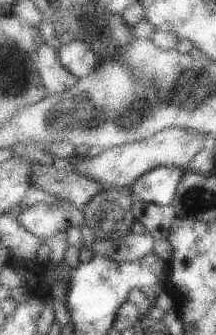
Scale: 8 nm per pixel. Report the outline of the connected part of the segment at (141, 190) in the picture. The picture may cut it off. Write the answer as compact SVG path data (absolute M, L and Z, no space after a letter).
M170 166L150 170L133 184L134 199L157 205L171 205L184 173L184 169Z

